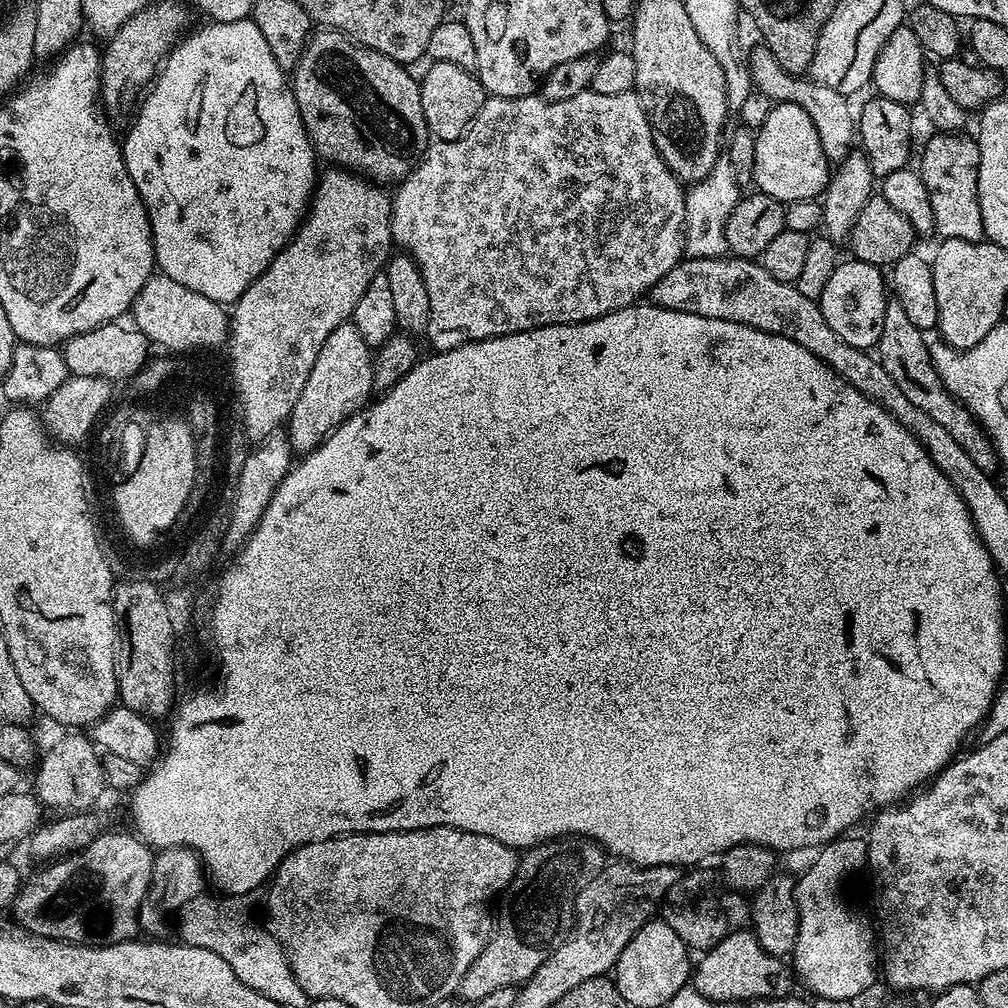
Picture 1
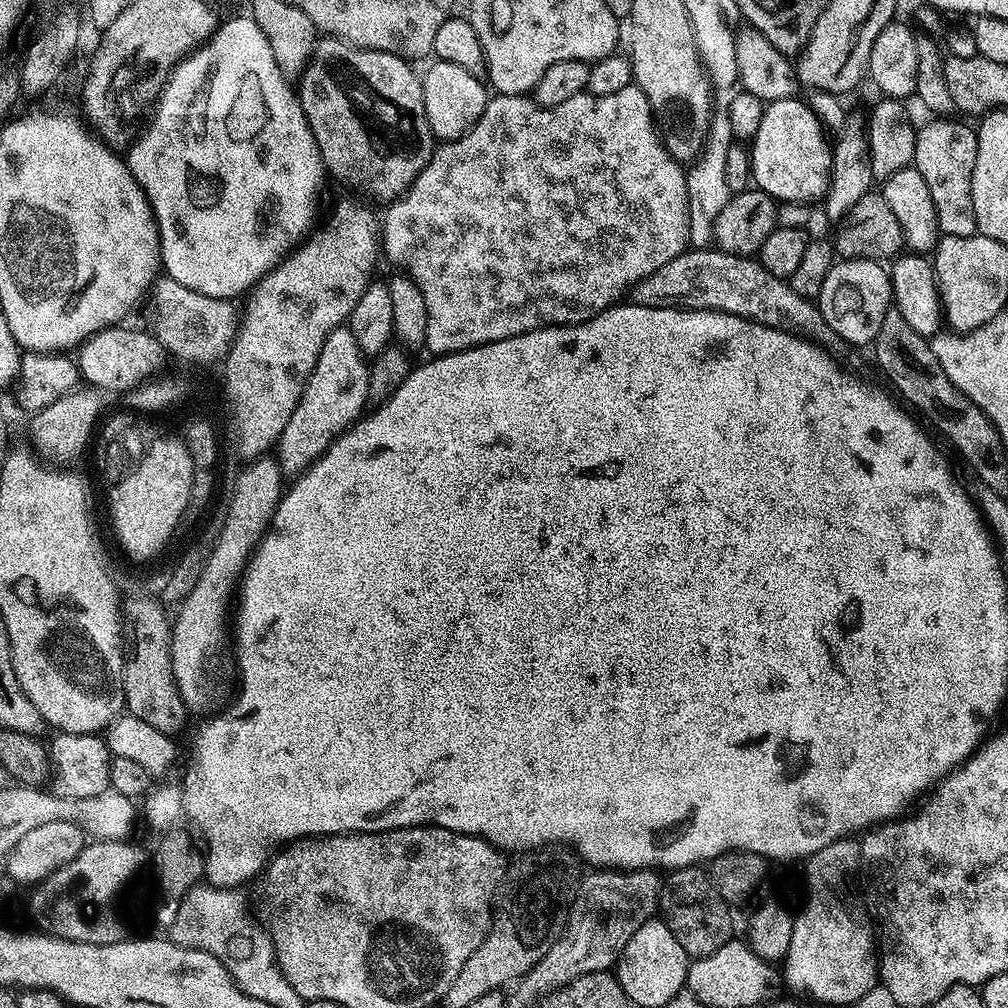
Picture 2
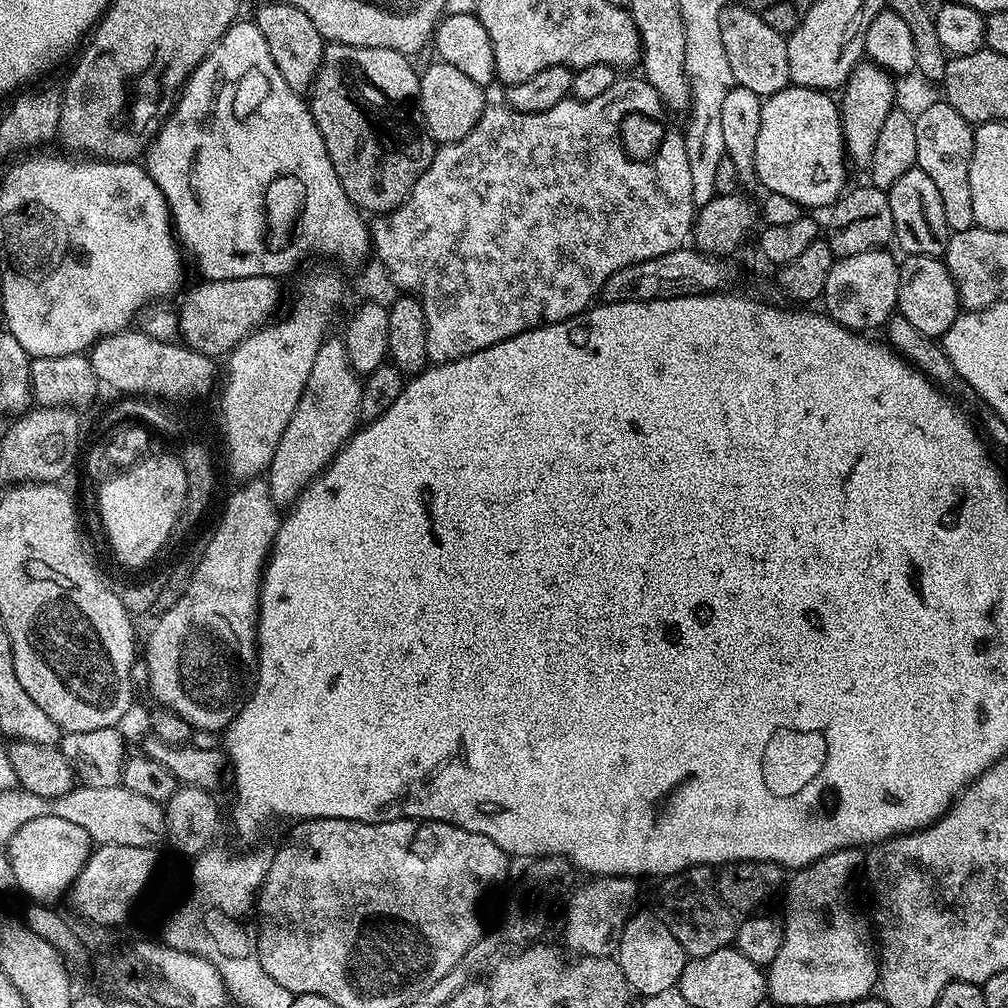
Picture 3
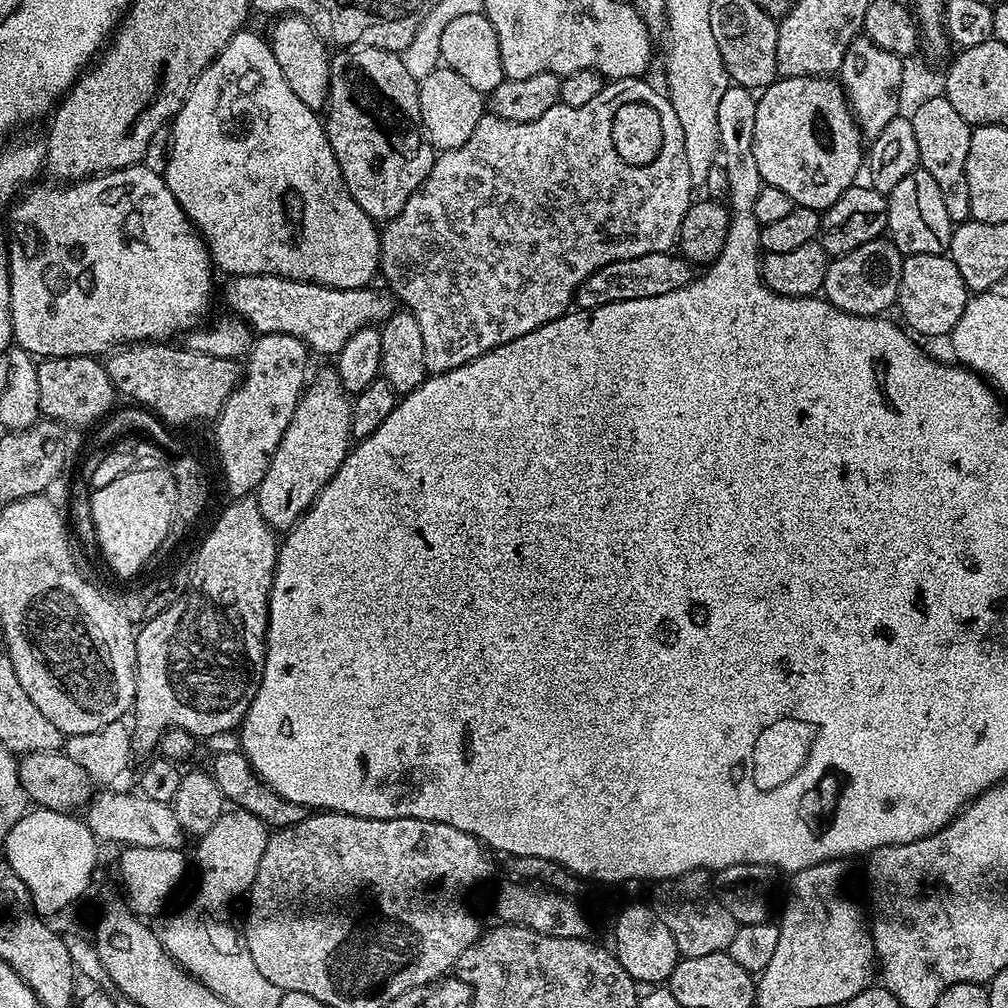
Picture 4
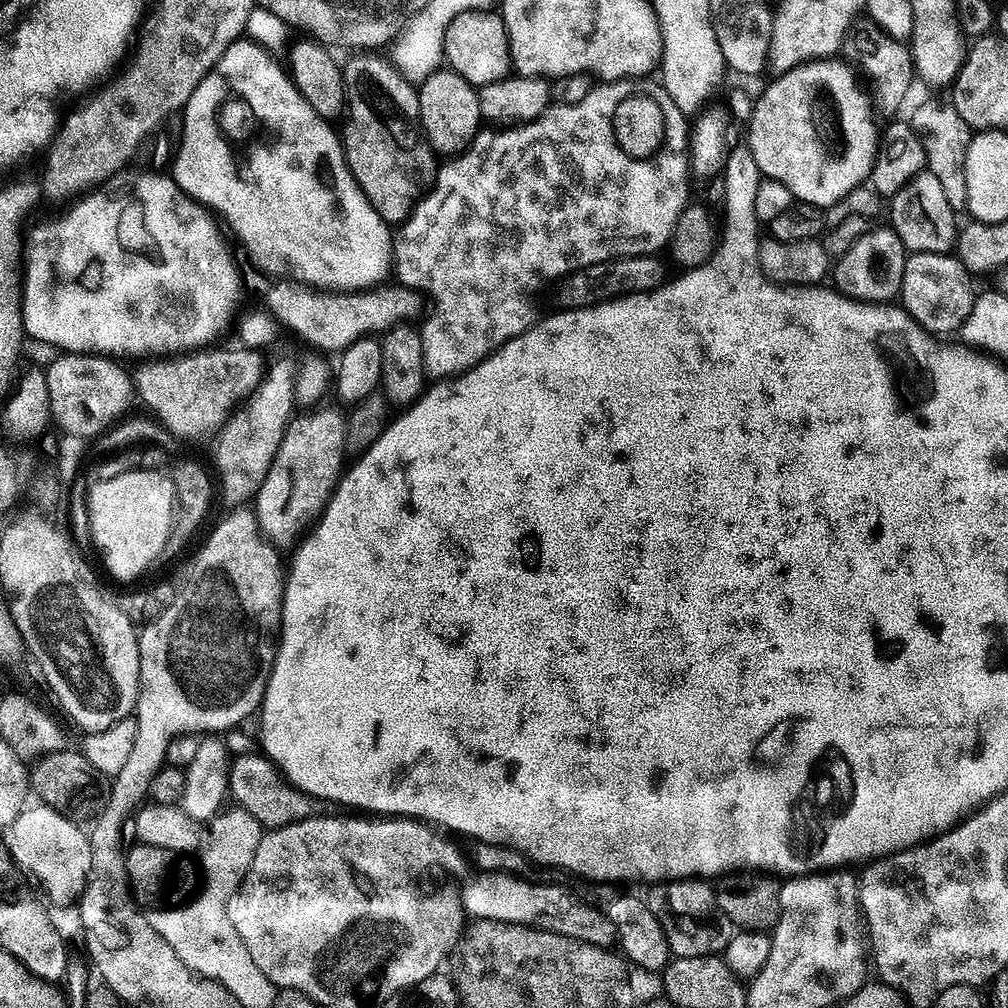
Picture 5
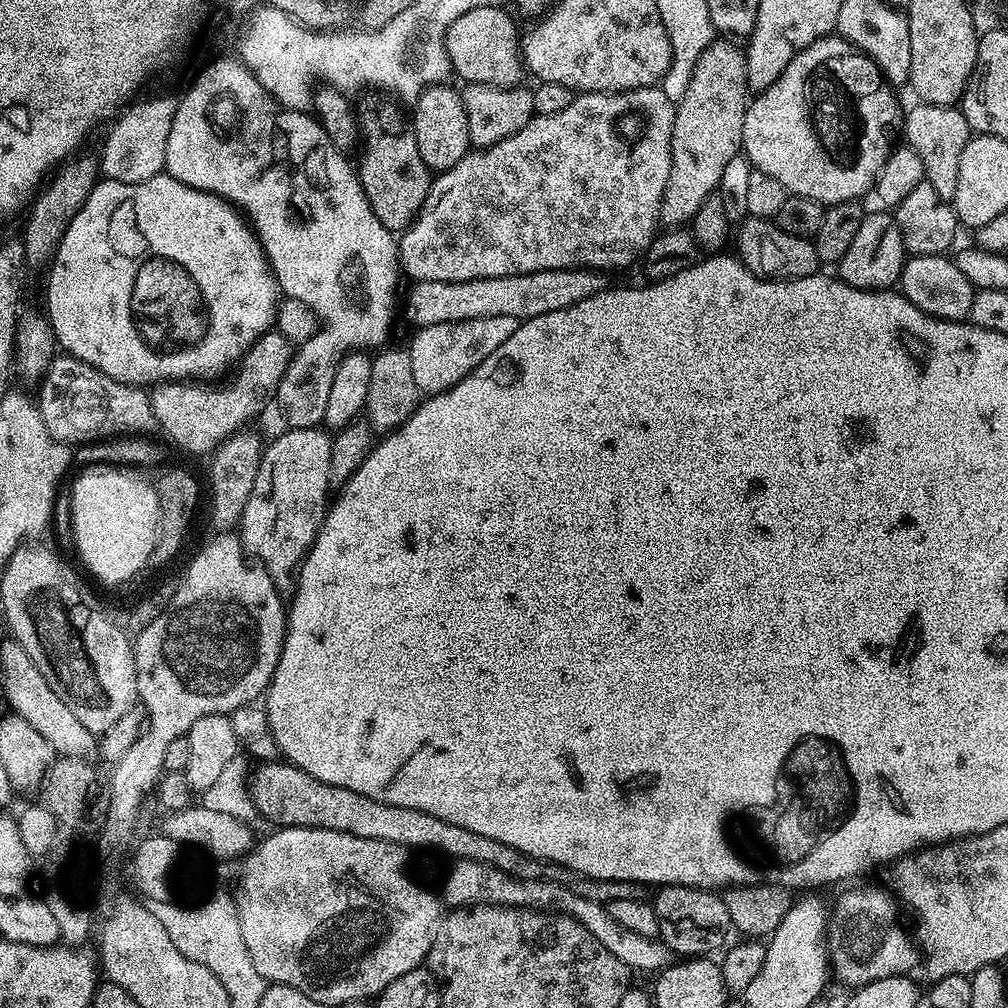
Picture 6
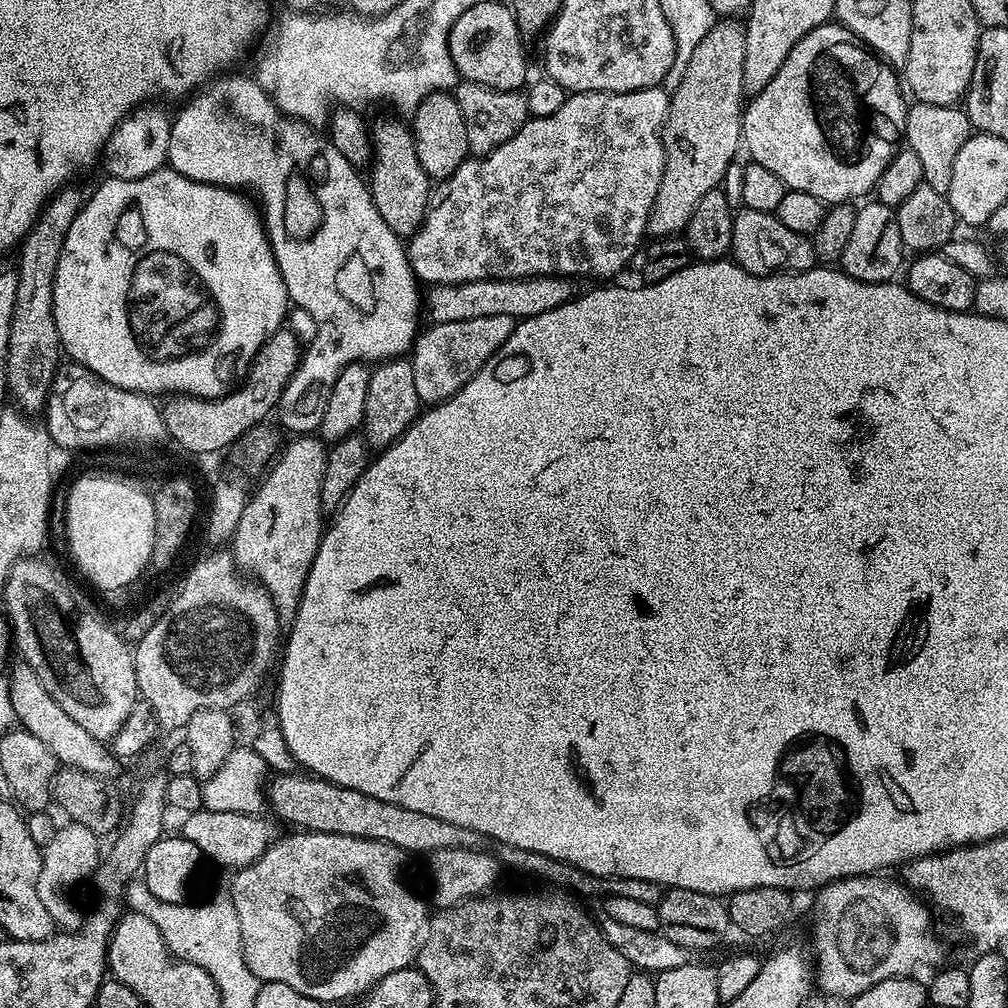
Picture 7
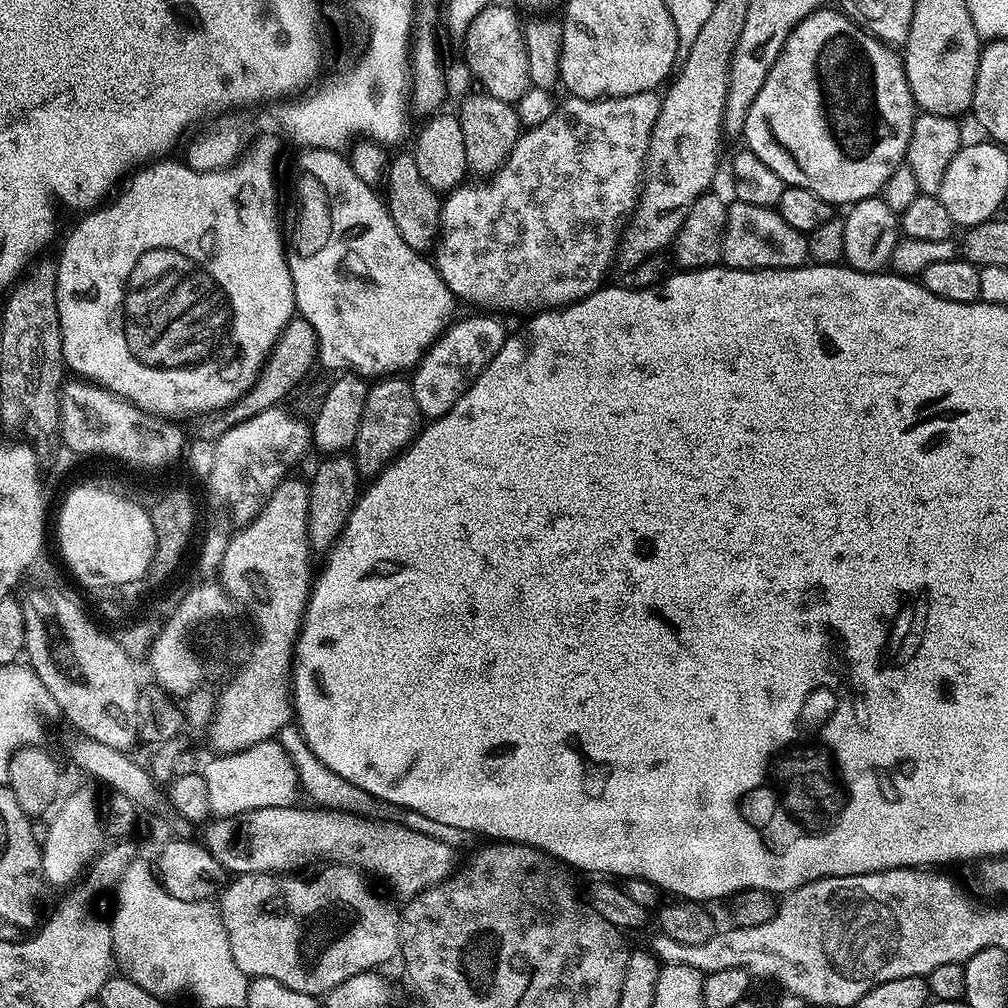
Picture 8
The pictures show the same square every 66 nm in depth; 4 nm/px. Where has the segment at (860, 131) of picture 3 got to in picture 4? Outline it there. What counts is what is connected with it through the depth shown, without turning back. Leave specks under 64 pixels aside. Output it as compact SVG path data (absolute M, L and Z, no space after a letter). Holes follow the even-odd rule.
M860 34L848 44L848 53L840 67L838 78L854 109L858 127L865 137L871 138L882 134L882 129L887 126L895 116L899 116L899 87L902 86L905 61L893 52L882 50Z

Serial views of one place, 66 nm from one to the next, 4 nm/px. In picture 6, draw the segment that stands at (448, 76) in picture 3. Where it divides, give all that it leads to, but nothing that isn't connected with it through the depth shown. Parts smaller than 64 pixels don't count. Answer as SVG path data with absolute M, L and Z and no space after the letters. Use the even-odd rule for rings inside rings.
M448 82L433 83L427 85L419 93L416 100L416 109L410 112L414 138L418 142L418 154L422 162L433 173L439 174L450 170L470 151L472 139L470 138L470 126L466 124L466 106L463 95L451 88Z

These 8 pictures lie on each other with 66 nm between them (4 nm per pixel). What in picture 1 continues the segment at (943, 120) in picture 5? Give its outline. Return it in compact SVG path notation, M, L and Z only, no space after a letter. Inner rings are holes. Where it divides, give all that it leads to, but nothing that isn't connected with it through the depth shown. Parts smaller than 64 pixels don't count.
M936 130L928 140L923 141L922 148L924 153L920 156L918 171L922 182L926 182L926 194L930 194L935 235L946 240L962 238L966 242L985 239L982 210L978 207L980 147L975 139L964 132Z

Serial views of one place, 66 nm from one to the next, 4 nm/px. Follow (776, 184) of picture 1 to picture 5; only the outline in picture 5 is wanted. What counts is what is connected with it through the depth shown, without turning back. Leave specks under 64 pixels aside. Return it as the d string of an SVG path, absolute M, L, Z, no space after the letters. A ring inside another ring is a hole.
M840 58L807 60L772 78L764 93L757 100L755 97L751 105L746 120L746 143L754 154L761 177L782 182L782 186L786 186L786 190L790 190L793 198L801 204L827 210L871 177L882 132L878 124L876 128L876 120L872 117L873 101L865 85L863 88L856 81L857 69L849 64L843 64Z

